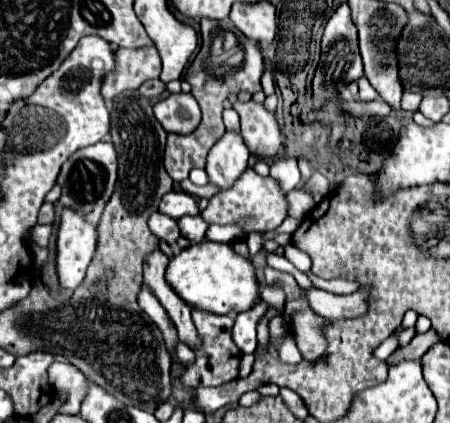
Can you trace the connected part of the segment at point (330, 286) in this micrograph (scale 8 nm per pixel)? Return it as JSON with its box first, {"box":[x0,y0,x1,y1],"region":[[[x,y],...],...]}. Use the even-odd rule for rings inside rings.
{"box":[307,274,359,294],"region":[[[307,274],[313,282],[315,288],[321,288],[321,290],[327,290],[327,292],[333,292],[333,294],[351,294],[355,290],[359,290],[359,284],[355,280],[345,280],[345,278],[335,278],[335,280],[323,280],[323,278],[317,278],[315,274]]]}

